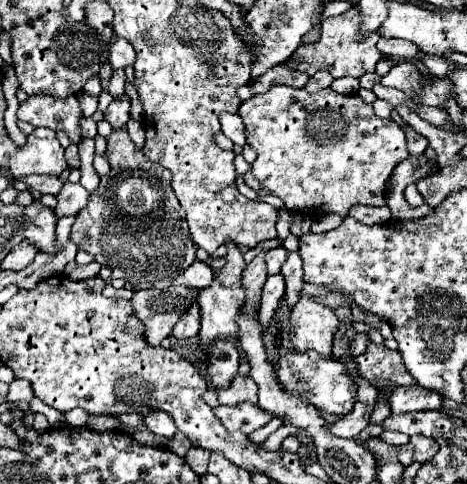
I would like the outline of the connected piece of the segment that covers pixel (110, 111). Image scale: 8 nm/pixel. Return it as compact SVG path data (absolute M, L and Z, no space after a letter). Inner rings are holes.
M122 95L118 99L114 99L108 109L104 111L104 119L114 127L114 129L120 129L128 123L130 115L128 115L128 109L130 109L130 99L128 95Z

